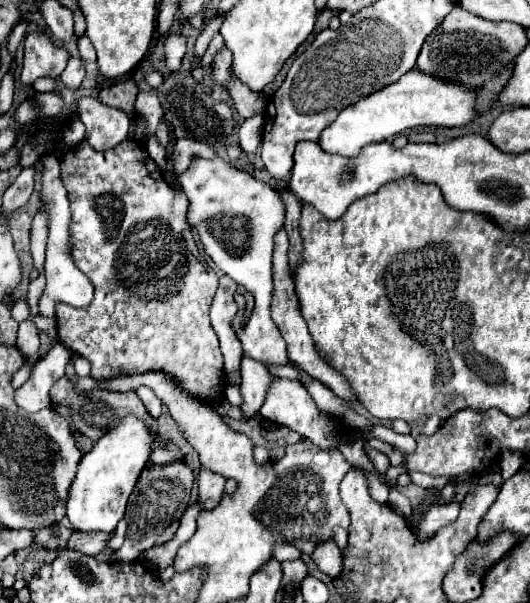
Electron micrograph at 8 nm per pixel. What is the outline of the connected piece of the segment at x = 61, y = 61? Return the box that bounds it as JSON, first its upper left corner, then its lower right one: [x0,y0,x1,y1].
[20,32,70,86]

